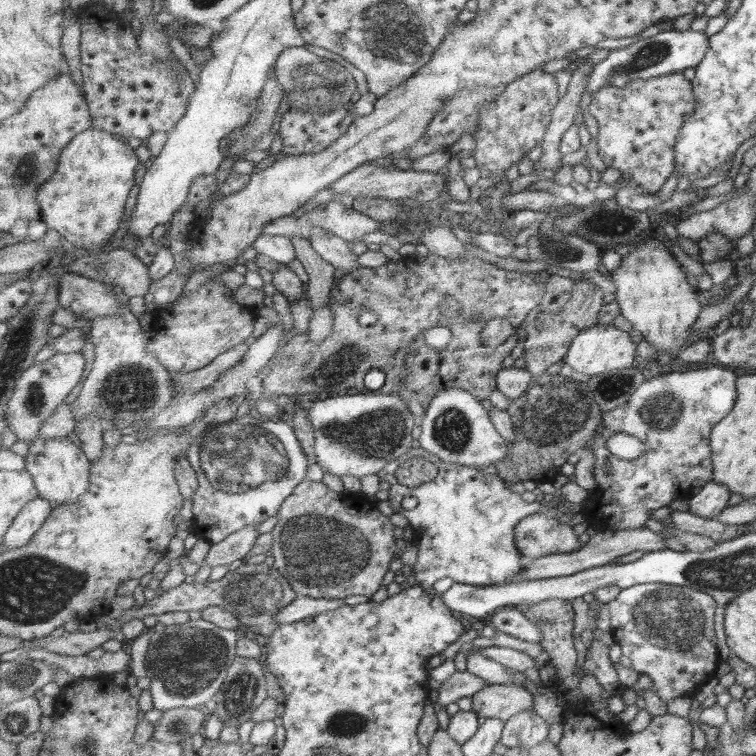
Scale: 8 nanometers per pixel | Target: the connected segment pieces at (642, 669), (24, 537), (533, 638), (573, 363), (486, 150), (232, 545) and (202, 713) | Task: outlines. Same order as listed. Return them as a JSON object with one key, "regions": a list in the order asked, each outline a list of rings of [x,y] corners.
{"regions":[[[[663,583],[634,584],[623,588],[617,597],[608,602],[610,634],[619,645],[622,656],[630,663],[630,668],[639,675],[645,675],[653,684],[654,693],[664,701],[684,696],[689,690],[697,692],[699,687],[715,677],[716,662],[720,650],[716,648],[713,617],[716,608],[714,598],[686,586]]],[[[41,497],[27,503],[26,507],[15,517],[11,530],[7,532],[5,546],[9,546],[9,550],[27,546],[33,534],[39,532],[39,528],[45,524],[53,509],[51,502]]],[[[504,607],[498,609],[491,618],[492,625],[499,631],[516,637],[529,643],[541,644],[544,642],[544,635],[540,626],[530,622],[527,615],[521,613],[515,607]]],[[[595,324],[582,330],[571,340],[565,362],[579,374],[585,374],[589,377],[597,376],[597,374],[603,374],[603,372],[619,370],[619,368],[629,368],[636,355],[635,345],[629,339],[628,332],[619,330],[611,324]]],[[[539,68],[507,84],[499,98],[487,104],[480,115],[480,132],[474,134],[476,147],[473,157],[481,177],[504,179],[504,173],[510,166],[527,158],[531,148],[541,147],[552,122],[552,112],[561,99],[562,92],[558,88],[557,74],[545,73]]],[[[255,526],[241,528],[239,532],[231,534],[225,540],[212,543],[212,549],[203,563],[210,568],[215,568],[215,566],[227,566],[231,562],[237,562],[241,559],[245,561],[257,543],[258,536]]],[[[173,708],[162,712],[154,724],[151,740],[182,745],[195,734],[202,734],[208,713],[203,708]]]]}

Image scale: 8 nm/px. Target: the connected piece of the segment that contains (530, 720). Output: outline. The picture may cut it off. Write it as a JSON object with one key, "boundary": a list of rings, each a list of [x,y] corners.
{"boundary":[[[521,712],[506,723],[501,743],[511,748],[534,748],[550,740],[550,724],[535,712]]]}

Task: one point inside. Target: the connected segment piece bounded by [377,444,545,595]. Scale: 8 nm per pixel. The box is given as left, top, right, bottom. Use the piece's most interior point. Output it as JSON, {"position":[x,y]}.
{"position":[464,523]}

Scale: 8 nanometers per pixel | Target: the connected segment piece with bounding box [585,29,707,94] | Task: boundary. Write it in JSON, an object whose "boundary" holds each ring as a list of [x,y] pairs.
{"boundary":[[[661,31],[651,37],[640,39],[627,47],[611,50],[606,58],[592,65],[592,70],[586,78],[586,89],[589,94],[595,89],[607,84],[621,88],[633,79],[648,79],[661,75],[679,73],[685,68],[693,68],[699,64],[707,52],[707,36],[704,31]]]}

